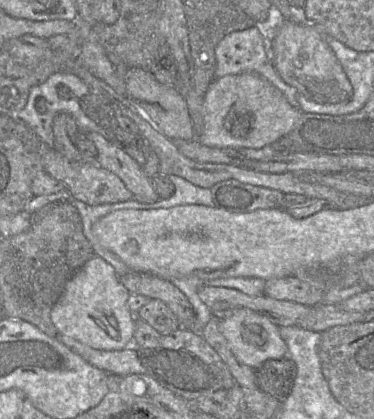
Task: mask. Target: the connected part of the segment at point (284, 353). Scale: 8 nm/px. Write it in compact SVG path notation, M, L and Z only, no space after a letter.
M237 308L230 315L219 321L219 330L225 337L236 359L257 368L266 360L288 357L288 348L280 335L280 327L266 316L247 308Z

